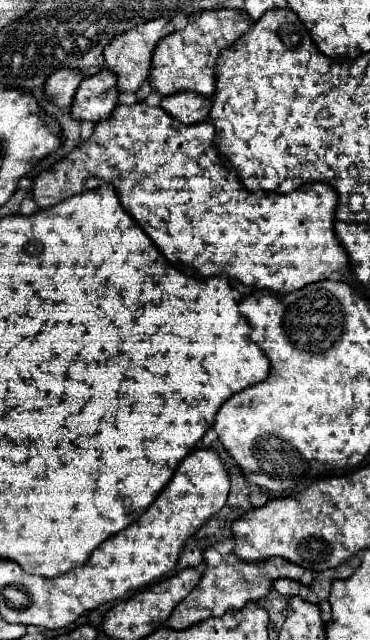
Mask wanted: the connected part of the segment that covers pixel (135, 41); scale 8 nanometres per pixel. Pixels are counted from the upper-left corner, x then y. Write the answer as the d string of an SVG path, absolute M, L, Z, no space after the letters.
M158 17L156 21L148 21L144 25L138 25L136 29L128 29L122 35L118 35L116 39L112 39L106 49L104 49L104 67L114 71L118 75L118 91L136 91L148 77L150 73L150 65L152 65L152 51L156 47L156 43L170 35L174 31L172 21Z

